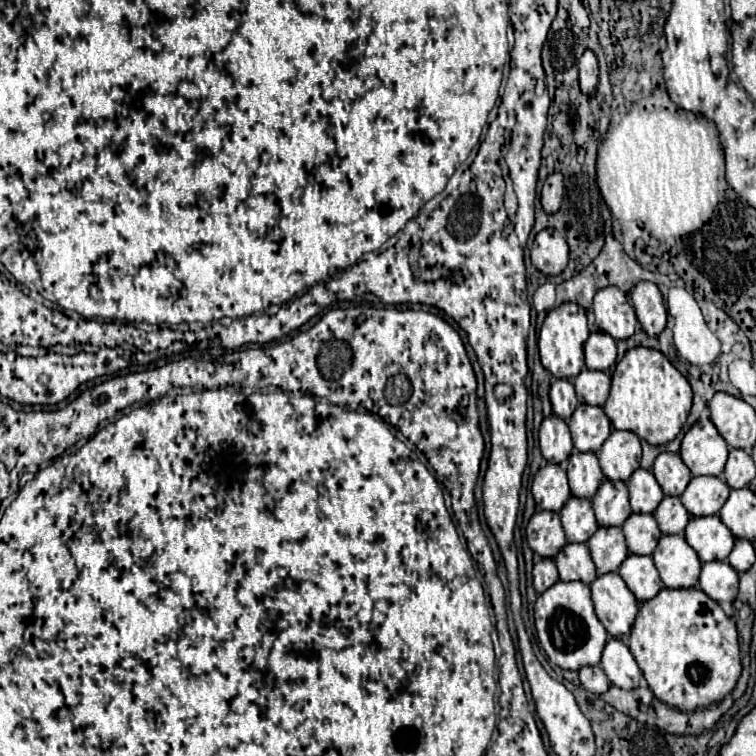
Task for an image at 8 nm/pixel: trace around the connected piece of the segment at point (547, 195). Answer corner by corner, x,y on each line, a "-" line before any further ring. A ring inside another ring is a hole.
553,172
547,176
543,190
541,190
541,204
543,204
545,212
549,212
549,214
557,212
561,206
561,198
563,198
563,174

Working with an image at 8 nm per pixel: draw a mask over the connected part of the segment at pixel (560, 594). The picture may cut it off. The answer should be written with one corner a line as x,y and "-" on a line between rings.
573,580
573,582
555,582
543,594
539,594
535,602
535,628
537,638
547,652
549,660
565,670
579,670
581,666
593,666
601,662
603,646
609,638
605,626
599,622
589,586

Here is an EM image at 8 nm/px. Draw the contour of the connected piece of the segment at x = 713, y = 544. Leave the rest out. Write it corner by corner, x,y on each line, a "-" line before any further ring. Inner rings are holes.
719,514
691,516
685,528
685,538
701,562
727,560
727,554
731,554
735,544
735,536
721,522

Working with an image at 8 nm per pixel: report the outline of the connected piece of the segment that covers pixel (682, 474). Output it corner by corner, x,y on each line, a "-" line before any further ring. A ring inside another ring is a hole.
661,452
651,468
665,494
681,496
691,480
691,472
677,452

